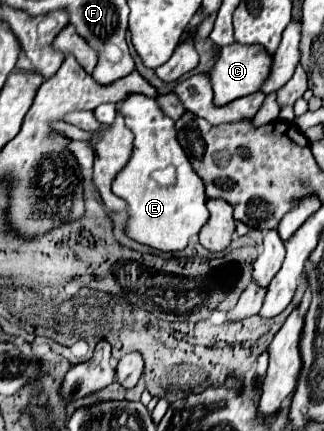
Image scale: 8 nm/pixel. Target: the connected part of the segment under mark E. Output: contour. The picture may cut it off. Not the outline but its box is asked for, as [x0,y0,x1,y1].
[113,95,209,251]

